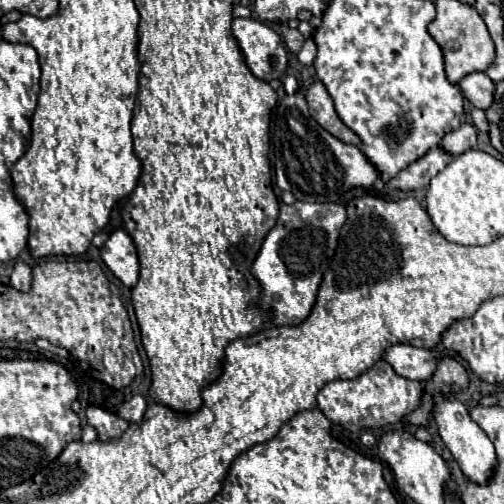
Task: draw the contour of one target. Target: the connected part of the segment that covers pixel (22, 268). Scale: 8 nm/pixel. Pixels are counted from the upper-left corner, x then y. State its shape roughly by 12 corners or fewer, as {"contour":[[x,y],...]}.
{"contour":[[17,262],[9,284],[19,290],[29,290],[31,268]]}

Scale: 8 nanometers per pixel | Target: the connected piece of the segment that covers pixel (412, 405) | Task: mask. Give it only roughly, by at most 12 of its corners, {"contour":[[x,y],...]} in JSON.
{"contour":[[385,360],[325,384],[317,404],[351,432],[403,422],[423,382]]}

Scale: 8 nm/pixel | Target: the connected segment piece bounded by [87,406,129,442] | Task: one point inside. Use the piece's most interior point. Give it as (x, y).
(108, 425)

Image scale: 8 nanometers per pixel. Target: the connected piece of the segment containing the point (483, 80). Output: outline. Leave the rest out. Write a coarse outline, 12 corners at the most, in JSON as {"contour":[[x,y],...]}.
{"contour":[[485,72],[459,82],[463,96],[475,108],[489,108],[495,82]]}

